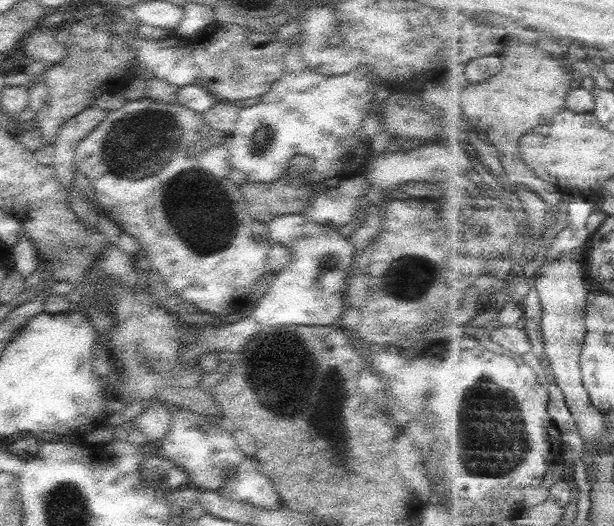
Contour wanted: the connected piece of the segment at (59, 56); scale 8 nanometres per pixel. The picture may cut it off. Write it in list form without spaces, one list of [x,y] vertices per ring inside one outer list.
[[[35,31],[23,42],[18,49],[19,53],[30,56],[35,61],[47,60],[50,64],[58,64],[67,54],[67,48],[56,40],[52,31]]]

